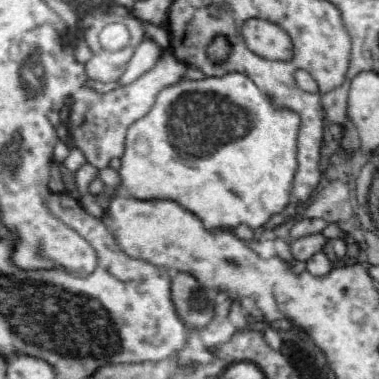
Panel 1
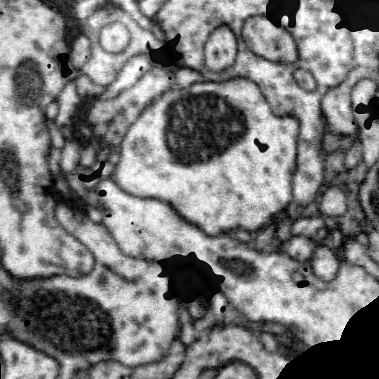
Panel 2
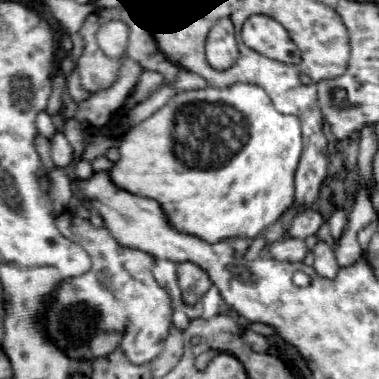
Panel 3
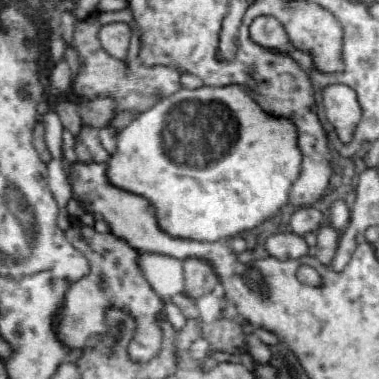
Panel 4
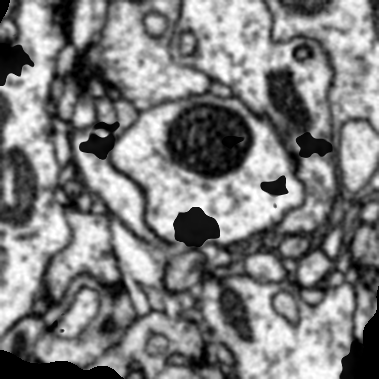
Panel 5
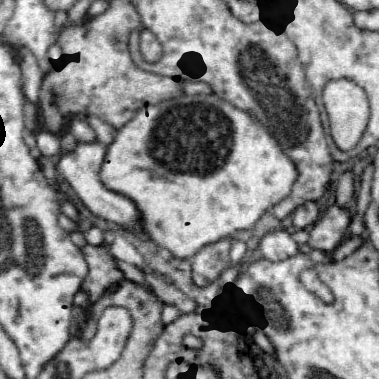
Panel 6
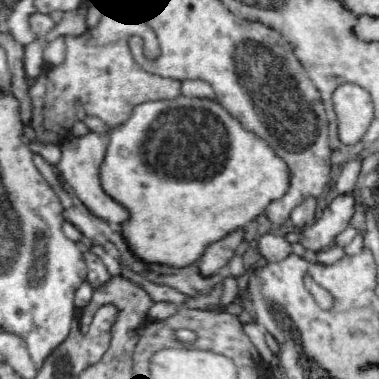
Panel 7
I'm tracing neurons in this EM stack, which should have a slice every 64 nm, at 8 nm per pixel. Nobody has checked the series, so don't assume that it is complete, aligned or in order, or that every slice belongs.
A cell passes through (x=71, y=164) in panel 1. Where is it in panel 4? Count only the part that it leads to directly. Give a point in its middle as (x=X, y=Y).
(x=55, y=142)

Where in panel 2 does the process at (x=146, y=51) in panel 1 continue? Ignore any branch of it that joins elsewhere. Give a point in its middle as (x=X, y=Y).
(x=130, y=75)

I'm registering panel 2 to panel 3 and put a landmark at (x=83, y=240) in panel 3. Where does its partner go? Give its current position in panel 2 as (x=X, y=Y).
(x=85, y=242)

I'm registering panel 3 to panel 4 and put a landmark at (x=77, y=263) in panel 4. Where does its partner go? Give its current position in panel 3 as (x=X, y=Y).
(x=77, y=261)

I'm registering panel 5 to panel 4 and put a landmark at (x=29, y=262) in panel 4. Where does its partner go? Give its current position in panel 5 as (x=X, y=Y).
(x=16, y=219)

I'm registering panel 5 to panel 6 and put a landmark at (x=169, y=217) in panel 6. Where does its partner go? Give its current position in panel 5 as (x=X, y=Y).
(x=163, y=211)

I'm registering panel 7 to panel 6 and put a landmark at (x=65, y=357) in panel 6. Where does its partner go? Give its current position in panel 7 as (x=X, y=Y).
(x=68, y=352)

